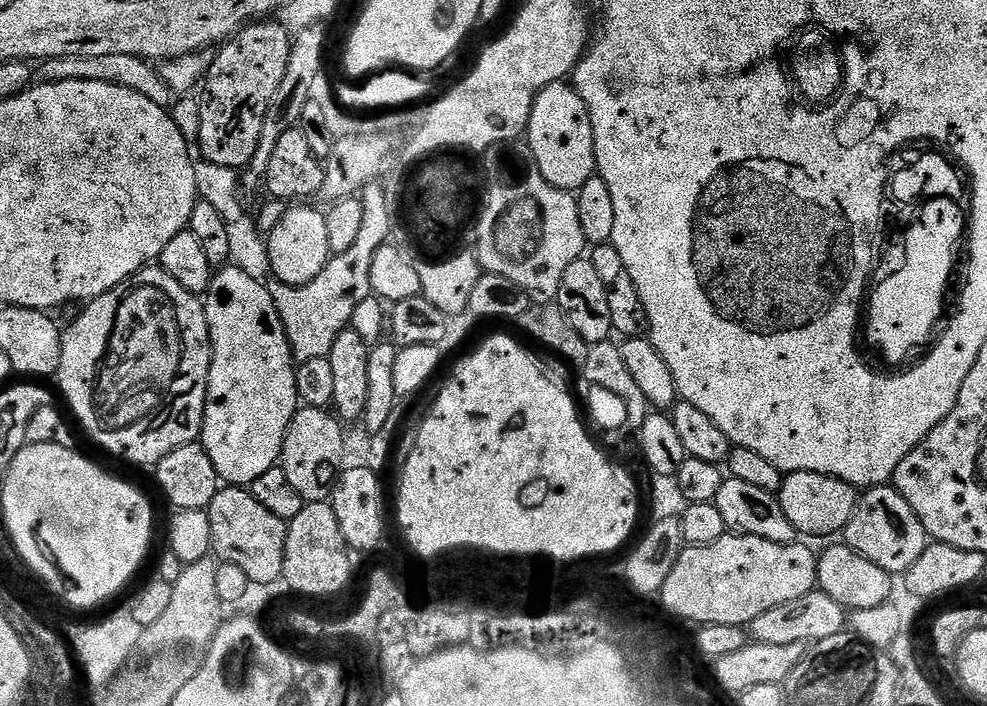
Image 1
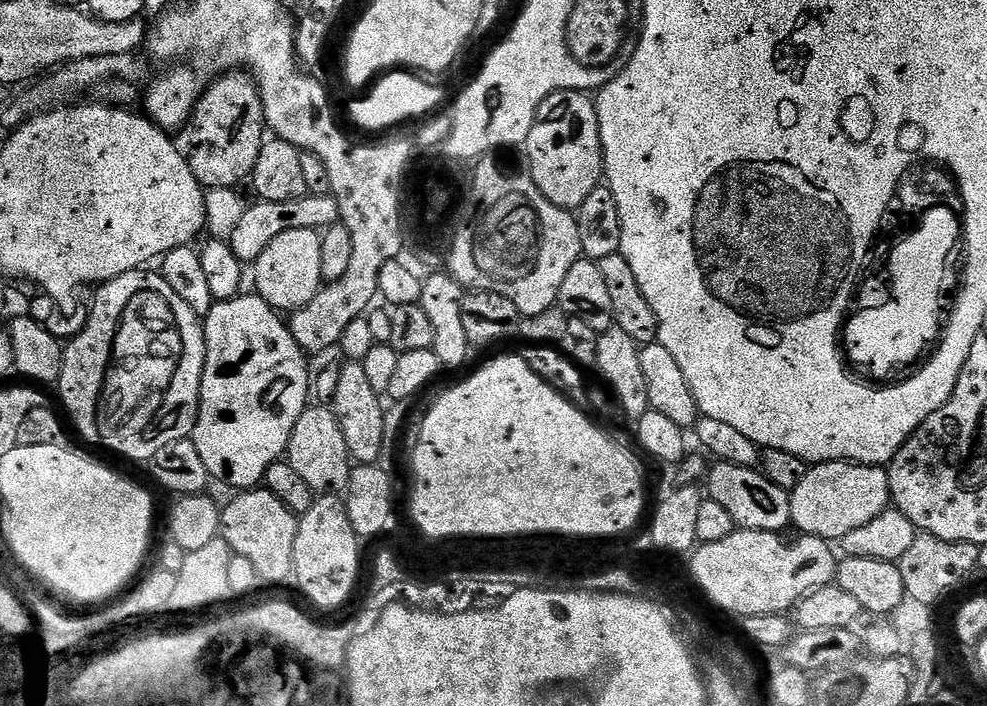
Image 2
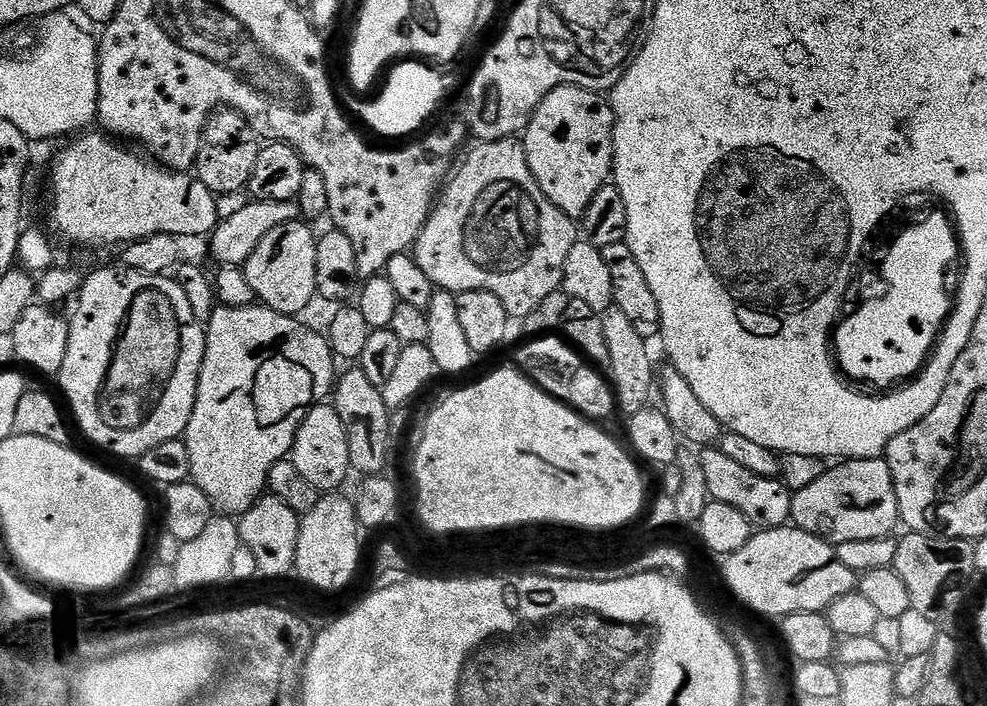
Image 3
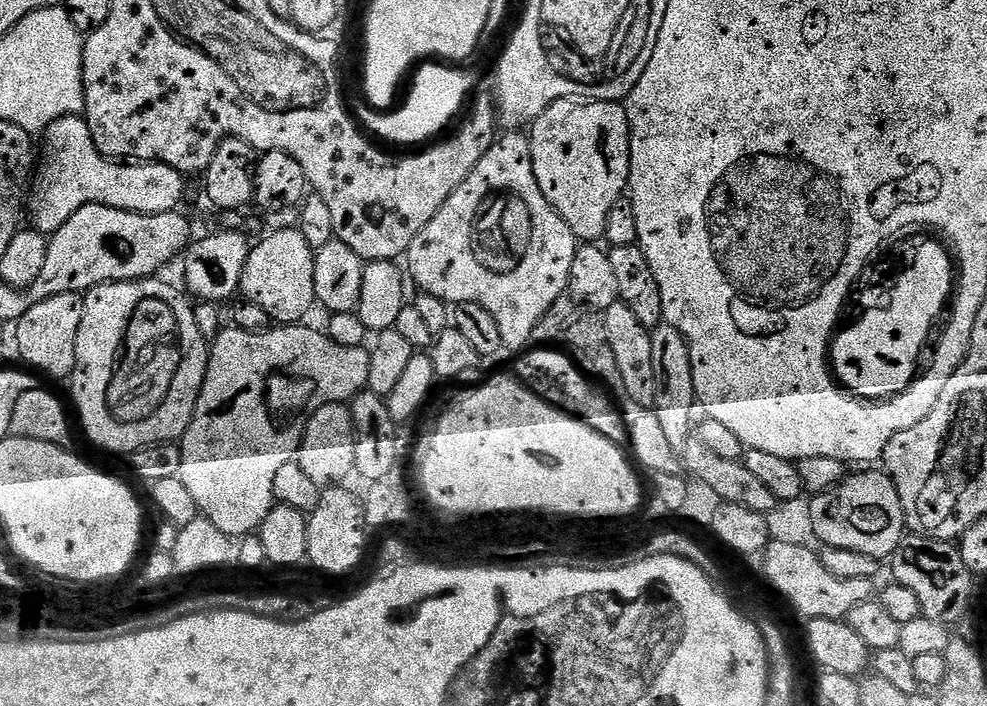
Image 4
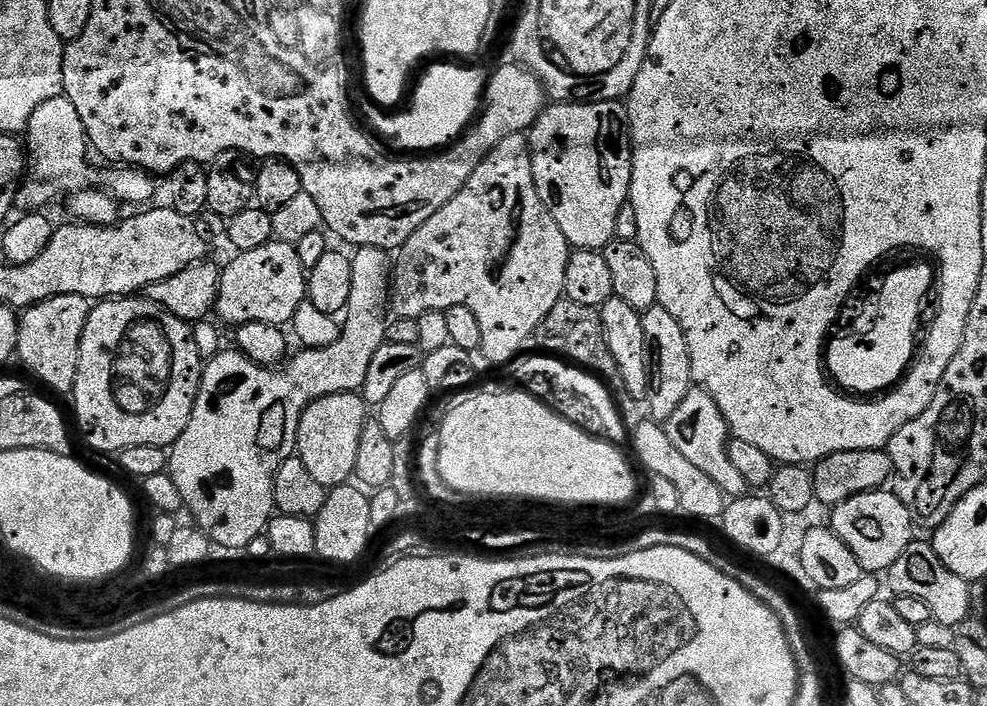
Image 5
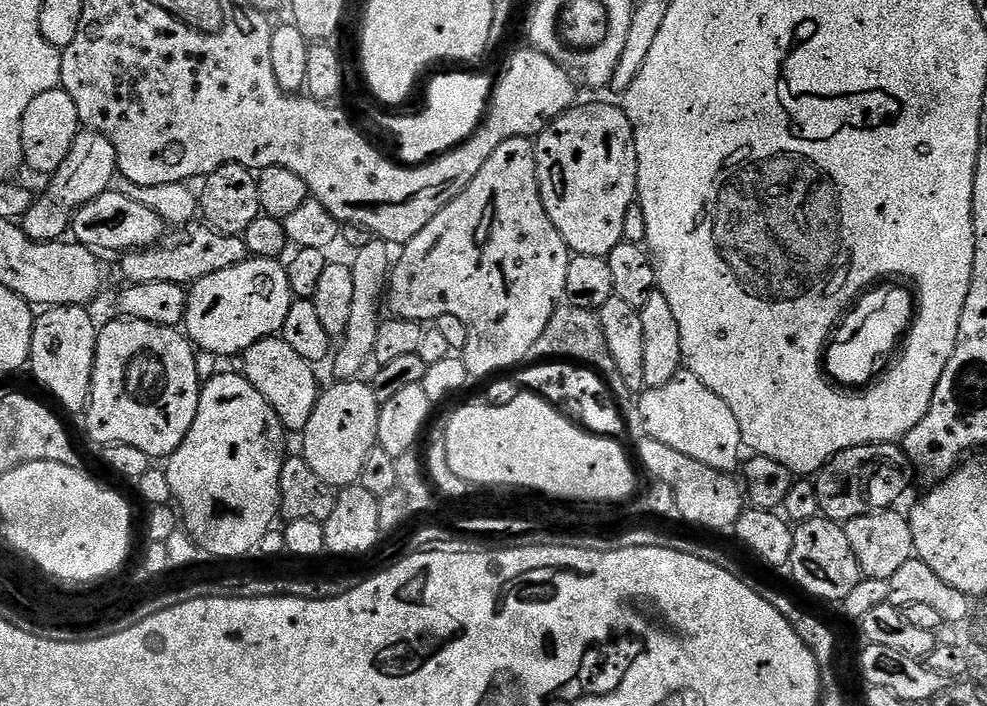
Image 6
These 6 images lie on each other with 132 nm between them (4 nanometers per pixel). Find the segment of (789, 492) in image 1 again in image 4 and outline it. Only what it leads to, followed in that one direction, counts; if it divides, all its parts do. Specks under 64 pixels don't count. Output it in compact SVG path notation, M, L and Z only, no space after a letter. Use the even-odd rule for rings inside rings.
M860 470L857 476L849 475L829 492L813 495L809 517L812 519L815 539L828 548L854 550L876 561L896 555L905 543L906 517L896 487L883 470Z

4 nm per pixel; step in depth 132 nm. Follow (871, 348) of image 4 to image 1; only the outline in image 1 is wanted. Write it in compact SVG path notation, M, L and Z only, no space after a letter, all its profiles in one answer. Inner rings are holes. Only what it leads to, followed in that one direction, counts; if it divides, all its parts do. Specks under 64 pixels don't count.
M932 204L924 212L924 220L912 228L912 236L907 237L908 268L876 292L876 304L872 304L872 344L876 344L875 355L886 363L900 364L913 359L917 355L916 344L924 336L931 336L928 328L932 328L932 316L940 312L940 292L944 292L944 276L948 276L956 232L960 232L960 212L952 204Z

